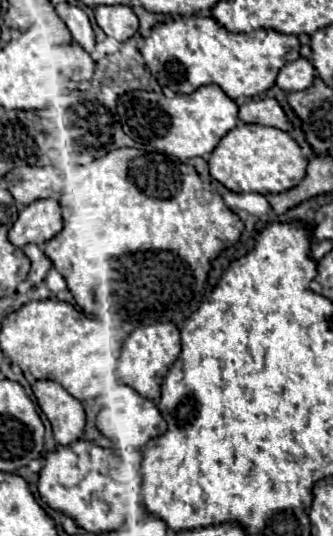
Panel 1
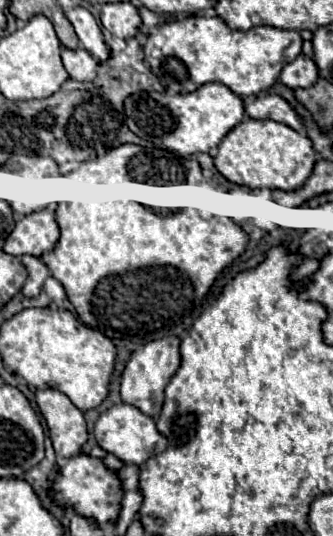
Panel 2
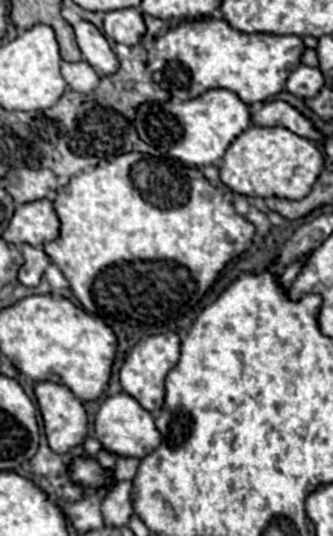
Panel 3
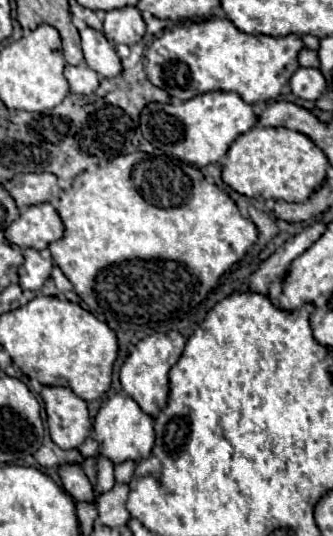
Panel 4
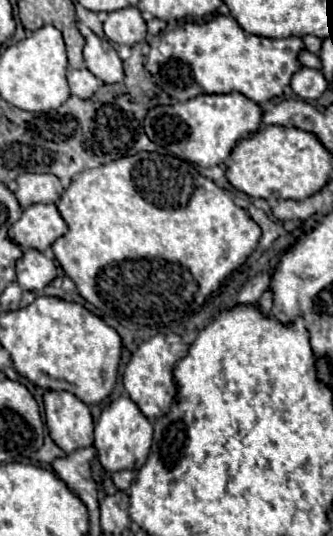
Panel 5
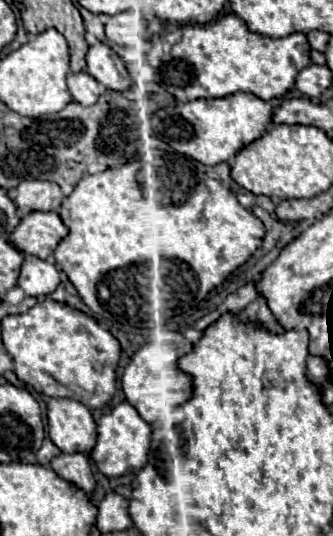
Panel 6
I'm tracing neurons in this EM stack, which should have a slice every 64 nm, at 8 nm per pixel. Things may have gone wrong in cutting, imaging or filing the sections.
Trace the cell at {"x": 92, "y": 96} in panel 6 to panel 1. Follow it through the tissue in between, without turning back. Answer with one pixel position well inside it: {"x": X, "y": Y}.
{"x": 78, "y": 65}

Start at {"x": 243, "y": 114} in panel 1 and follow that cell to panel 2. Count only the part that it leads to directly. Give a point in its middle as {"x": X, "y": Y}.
{"x": 272, "y": 107}

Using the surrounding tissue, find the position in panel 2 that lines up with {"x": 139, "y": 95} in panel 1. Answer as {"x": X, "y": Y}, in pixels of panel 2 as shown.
{"x": 140, "y": 92}

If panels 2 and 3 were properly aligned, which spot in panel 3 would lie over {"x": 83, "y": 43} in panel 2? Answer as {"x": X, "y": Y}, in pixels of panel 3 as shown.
{"x": 83, "y": 51}

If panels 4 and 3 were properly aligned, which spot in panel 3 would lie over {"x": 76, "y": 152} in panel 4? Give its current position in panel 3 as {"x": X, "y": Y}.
{"x": 75, "y": 152}

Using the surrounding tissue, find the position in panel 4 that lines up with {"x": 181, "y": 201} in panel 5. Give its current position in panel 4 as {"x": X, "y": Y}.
{"x": 181, "y": 200}

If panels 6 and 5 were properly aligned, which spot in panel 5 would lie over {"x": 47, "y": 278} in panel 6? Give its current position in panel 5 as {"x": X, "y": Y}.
{"x": 47, "y": 274}

